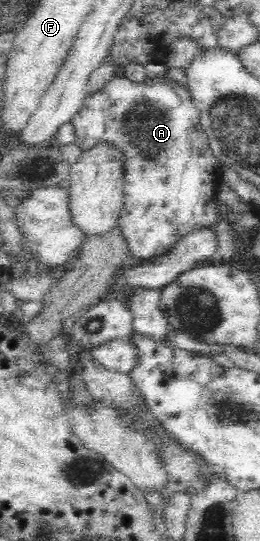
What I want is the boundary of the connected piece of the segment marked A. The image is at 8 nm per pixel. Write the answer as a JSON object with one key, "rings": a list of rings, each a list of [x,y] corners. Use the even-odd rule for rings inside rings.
{"rings":[[[120,74],[95,92],[95,95],[89,95],[70,123],[75,134],[74,143],[81,150],[91,149],[99,141],[108,141],[118,145],[126,157],[124,206],[118,223],[127,240],[130,256],[143,259],[162,256],[192,231],[205,228],[215,230],[215,199],[221,181],[221,161],[207,145],[199,113],[186,87],[170,79],[147,78],[145,83],[135,83]]]}

